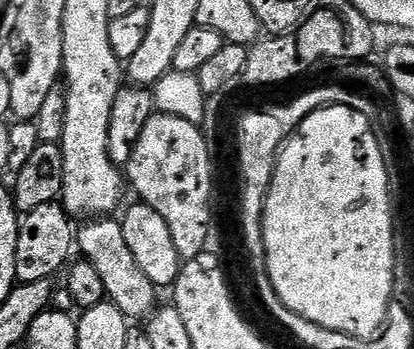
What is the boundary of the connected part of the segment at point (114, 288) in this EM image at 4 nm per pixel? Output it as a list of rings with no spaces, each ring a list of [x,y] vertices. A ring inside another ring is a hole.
[[[94,218],[77,229],[76,248],[85,259],[89,260],[104,282],[109,303],[114,304],[125,314],[127,321],[142,322],[155,311],[159,303],[159,289],[148,278],[144,278],[144,270],[136,266],[132,258],[132,250],[128,250],[128,242],[124,242],[124,230],[121,223],[114,218]]]

